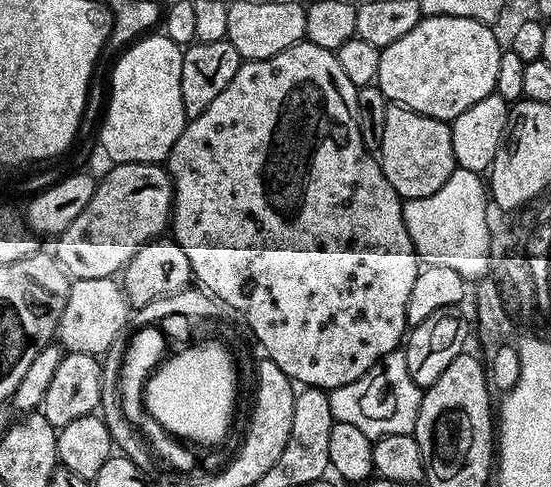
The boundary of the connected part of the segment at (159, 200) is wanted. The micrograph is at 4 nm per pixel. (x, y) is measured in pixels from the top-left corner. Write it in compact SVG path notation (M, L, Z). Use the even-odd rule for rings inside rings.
M113 163L110 171L93 188L87 209L67 225L67 229L56 240L55 257L61 268L74 279L112 279L125 270L126 265L139 253L144 243L164 236L173 214L173 179L161 163Z

